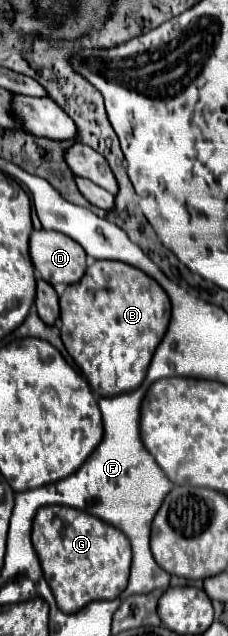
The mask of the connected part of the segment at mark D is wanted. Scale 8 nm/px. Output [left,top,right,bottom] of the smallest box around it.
[30,230,86,286]

